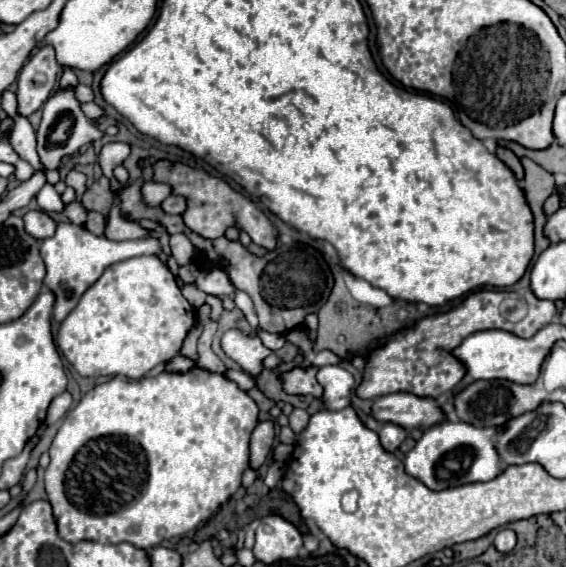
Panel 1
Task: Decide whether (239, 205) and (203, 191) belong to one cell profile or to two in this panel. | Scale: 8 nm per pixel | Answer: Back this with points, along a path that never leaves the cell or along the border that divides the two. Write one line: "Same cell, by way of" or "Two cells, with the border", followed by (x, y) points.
Same cell, by way of (219, 200)

